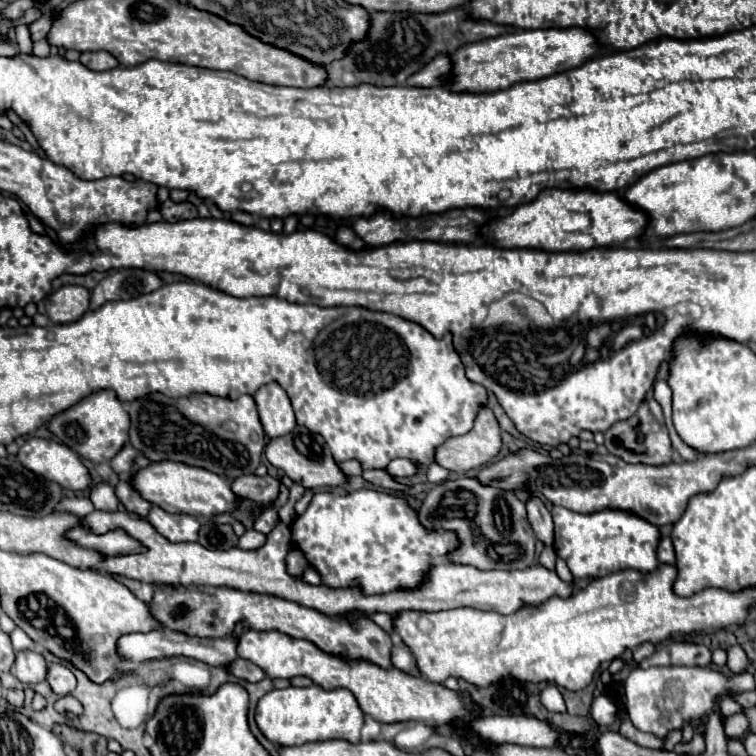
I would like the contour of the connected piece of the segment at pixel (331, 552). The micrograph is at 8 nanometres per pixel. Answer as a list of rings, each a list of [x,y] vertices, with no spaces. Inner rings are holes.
[[[334,489],[316,493],[308,509],[294,519],[290,529],[290,547],[304,553],[308,565],[322,577],[322,585],[330,589],[358,587],[364,595],[384,595],[398,589],[418,589],[428,579],[430,569],[438,561],[444,561],[448,553],[456,551],[456,547],[460,545],[454,531],[426,529],[418,519],[418,511],[412,509],[404,497],[394,497],[390,493],[370,489]]]

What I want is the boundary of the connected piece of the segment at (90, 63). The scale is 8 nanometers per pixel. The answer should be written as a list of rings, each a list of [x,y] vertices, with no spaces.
[[[90,51],[90,53],[82,53],[80,63],[86,65],[88,69],[94,69],[94,71],[108,71],[108,69],[118,67],[116,57],[110,55],[108,51]]]

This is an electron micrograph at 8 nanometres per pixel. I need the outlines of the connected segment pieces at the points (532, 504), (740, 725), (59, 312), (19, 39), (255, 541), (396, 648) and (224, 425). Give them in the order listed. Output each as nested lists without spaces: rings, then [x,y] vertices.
[[[528,495],[528,501],[526,501],[526,509],[528,509],[528,519],[532,523],[532,529],[536,533],[536,537],[544,543],[544,545],[552,545],[554,541],[554,523],[552,523],[552,515],[550,511],[546,509],[544,501],[536,495]]]
[[[736,713],[728,719],[724,719],[724,729],[726,729],[726,737],[742,739],[748,731],[748,719],[742,713]]]
[[[66,285],[46,299],[46,311],[52,323],[72,323],[88,309],[90,291],[80,285]]]
[[[26,24],[15,28],[16,42],[21,53],[33,54],[30,32]]]
[[[248,529],[240,539],[238,539],[238,547],[240,549],[260,549],[266,543],[266,535],[258,533],[254,529]]]
[[[391,635],[392,648],[392,663],[395,668],[406,672],[408,667],[412,667],[415,663],[412,655],[408,653],[408,649],[402,645],[402,640],[398,635]]]
[[[156,393],[150,395],[150,399],[142,397],[126,403],[126,411],[132,419],[130,443],[150,461],[170,459],[208,469],[220,477],[240,477],[254,473],[264,455],[266,433],[250,395],[242,395],[232,401],[204,393],[166,401],[166,395]]]

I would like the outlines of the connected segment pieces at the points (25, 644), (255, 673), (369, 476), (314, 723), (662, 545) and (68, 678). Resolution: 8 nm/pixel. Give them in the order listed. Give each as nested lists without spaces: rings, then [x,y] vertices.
[[[18,627],[10,633],[10,639],[12,639],[14,651],[24,651],[24,649],[34,649],[36,647],[36,643],[22,629],[18,629]]]
[[[240,657],[234,661],[234,665],[230,665],[228,671],[230,671],[232,675],[236,675],[238,679],[246,679],[246,681],[250,681],[250,683],[258,683],[258,681],[266,679],[266,673],[264,673],[258,665],[254,665],[252,661],[240,659]]]
[[[385,469],[364,470],[362,476],[373,485],[385,490],[404,491],[408,488],[407,485],[397,482]]]
[[[318,685],[310,687],[288,687],[288,689],[272,689],[266,693],[256,707],[256,725],[264,733],[264,737],[276,745],[304,745],[310,741],[328,741],[328,739],[344,739],[350,743],[360,741],[360,729],[364,725],[364,713],[358,707],[354,695],[346,689],[326,691]]]
[[[668,537],[660,539],[658,543],[658,561],[660,563],[674,563],[674,547],[672,547],[672,541]]]
[[[54,663],[54,665],[48,667],[46,679],[48,679],[52,691],[54,691],[56,695],[60,695],[60,697],[64,697],[66,693],[74,691],[74,687],[76,687],[76,679],[74,679],[72,671],[66,669],[66,667],[60,665],[60,663]]]

